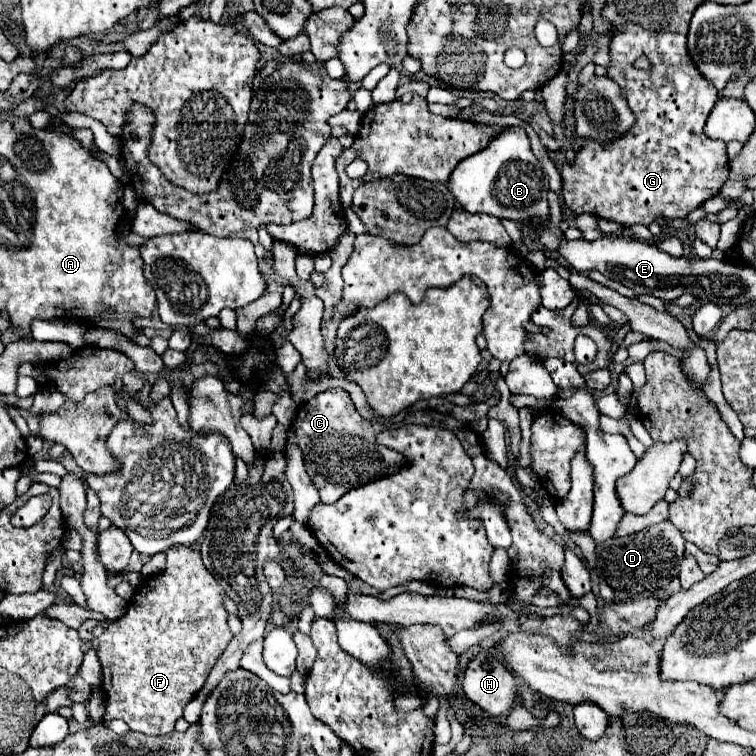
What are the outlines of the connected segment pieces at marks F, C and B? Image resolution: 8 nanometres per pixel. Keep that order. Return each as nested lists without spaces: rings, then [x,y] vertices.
[[[176,545],[166,551],[166,559],[166,569],[158,575],[146,577],[136,587],[126,613],[104,629],[96,651],[104,675],[104,725],[108,725],[112,719],[122,719],[132,731],[144,735],[168,735],[174,731],[174,723],[182,717],[186,703],[194,697],[194,693],[198,693],[198,689],[202,689],[206,673],[210,673],[214,661],[218,661],[232,637],[226,623],[228,611],[222,605],[222,597],[226,593],[204,567],[200,553],[192,547]]]
[[[328,389],[300,405],[288,429],[288,441],[300,447],[306,473],[320,493],[322,503],[336,503],[344,493],[374,479],[396,473],[406,461],[400,453],[378,445],[378,425],[366,421],[354,407],[348,391]]]
[[[504,127],[486,149],[460,161],[450,175],[448,189],[468,213],[486,213],[498,219],[526,223],[538,217],[542,223],[550,219],[548,207],[548,175],[530,149],[530,139],[522,127]]]

